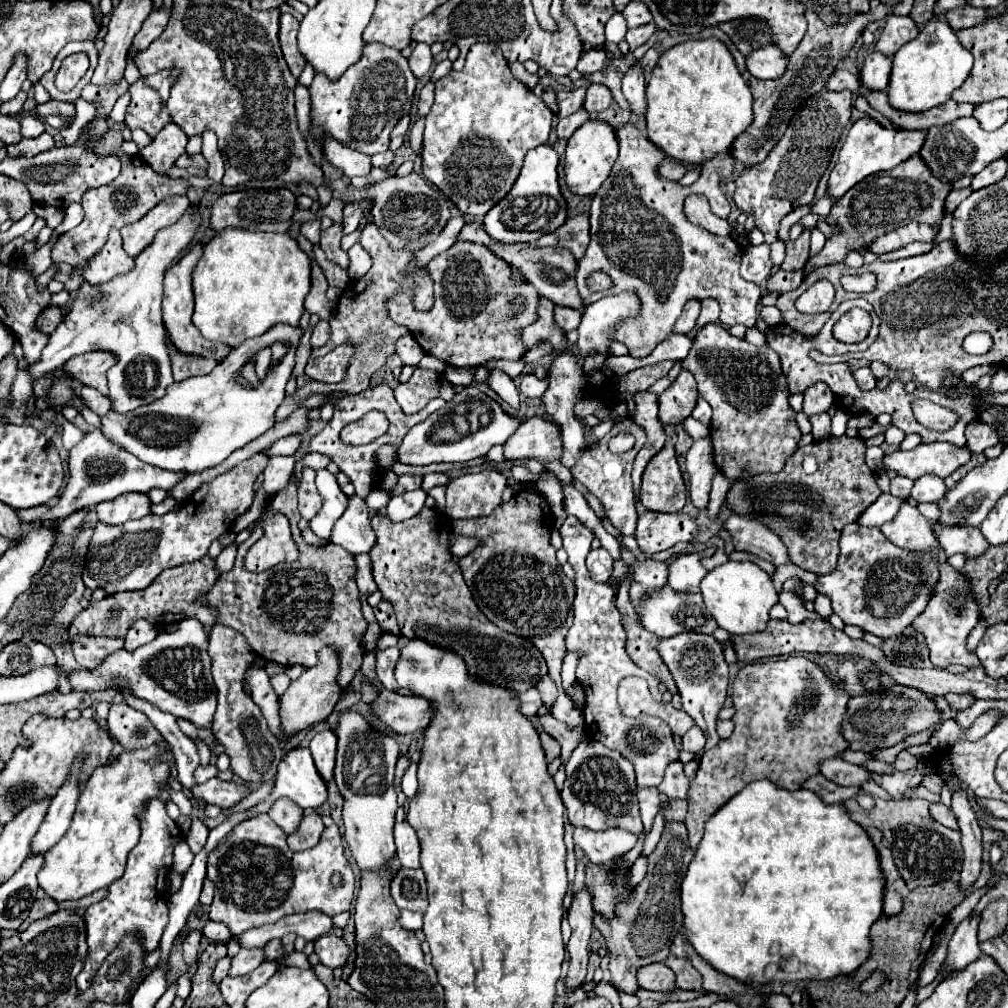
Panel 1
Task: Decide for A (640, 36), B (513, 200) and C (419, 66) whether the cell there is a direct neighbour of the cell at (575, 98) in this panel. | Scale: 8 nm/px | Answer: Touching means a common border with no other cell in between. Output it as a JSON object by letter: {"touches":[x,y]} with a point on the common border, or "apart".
{"A":"apart","B":"apart","C":"apart"}

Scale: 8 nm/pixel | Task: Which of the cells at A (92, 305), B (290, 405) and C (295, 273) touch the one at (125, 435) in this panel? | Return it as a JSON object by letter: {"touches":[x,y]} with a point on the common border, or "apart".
{"A":{"touches":[143,405]},"B":{"touches":[278,408]},"C":{"touches":[266,332]}}

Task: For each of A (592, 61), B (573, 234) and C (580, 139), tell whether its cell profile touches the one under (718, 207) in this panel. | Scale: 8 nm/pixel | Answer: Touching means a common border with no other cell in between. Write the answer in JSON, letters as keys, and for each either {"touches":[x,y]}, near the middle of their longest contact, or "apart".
{"A":"apart","B":{"touches":[589,237]},"C":{"touches":[613,165]}}

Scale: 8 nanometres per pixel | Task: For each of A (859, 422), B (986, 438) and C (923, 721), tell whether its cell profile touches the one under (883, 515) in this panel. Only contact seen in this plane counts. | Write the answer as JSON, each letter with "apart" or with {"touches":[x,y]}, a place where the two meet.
{"A":"apart","B":"apart","C":"apart"}

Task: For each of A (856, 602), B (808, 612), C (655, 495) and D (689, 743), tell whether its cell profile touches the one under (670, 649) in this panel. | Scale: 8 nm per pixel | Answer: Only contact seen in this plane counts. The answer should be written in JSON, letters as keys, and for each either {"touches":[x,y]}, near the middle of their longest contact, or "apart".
{"A":"apart","B":"apart","C":"apart","D":{"touches":[703,734]}}

